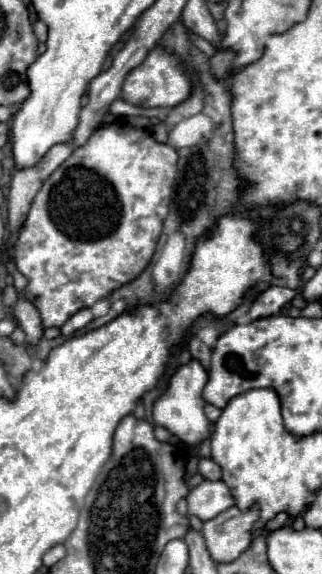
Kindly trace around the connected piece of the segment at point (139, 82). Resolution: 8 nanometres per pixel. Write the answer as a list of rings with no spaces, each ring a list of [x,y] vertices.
[[[154,48],[146,60],[134,68],[122,86],[122,100],[144,108],[172,108],[190,96],[190,80],[180,64],[180,58],[166,54],[164,48]]]

